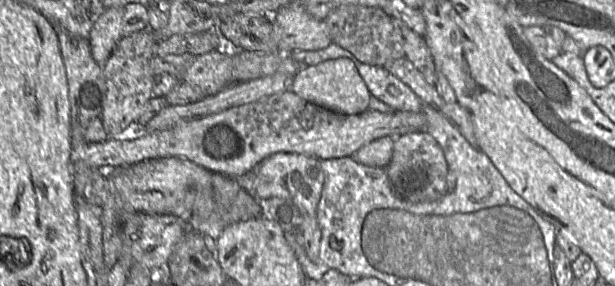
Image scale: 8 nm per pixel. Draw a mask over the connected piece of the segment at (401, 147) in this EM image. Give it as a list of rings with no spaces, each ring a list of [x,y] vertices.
[[[425,131],[395,137],[392,156],[385,171],[393,192],[404,201],[434,201],[447,192],[449,168],[444,152],[434,137]]]

